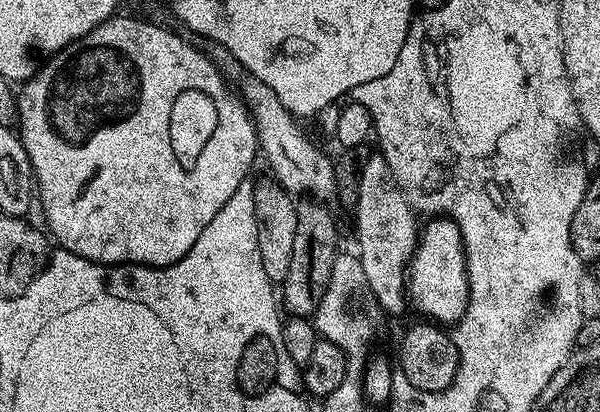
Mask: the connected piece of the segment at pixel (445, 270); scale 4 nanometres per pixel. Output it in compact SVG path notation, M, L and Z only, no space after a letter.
M438 215L427 221L430 222L426 226L424 224L421 226L418 242L412 250L408 266L408 301L426 316L423 318L450 327L461 319L470 290L470 284L466 278L466 256L462 246L462 236L458 225L445 215Z

